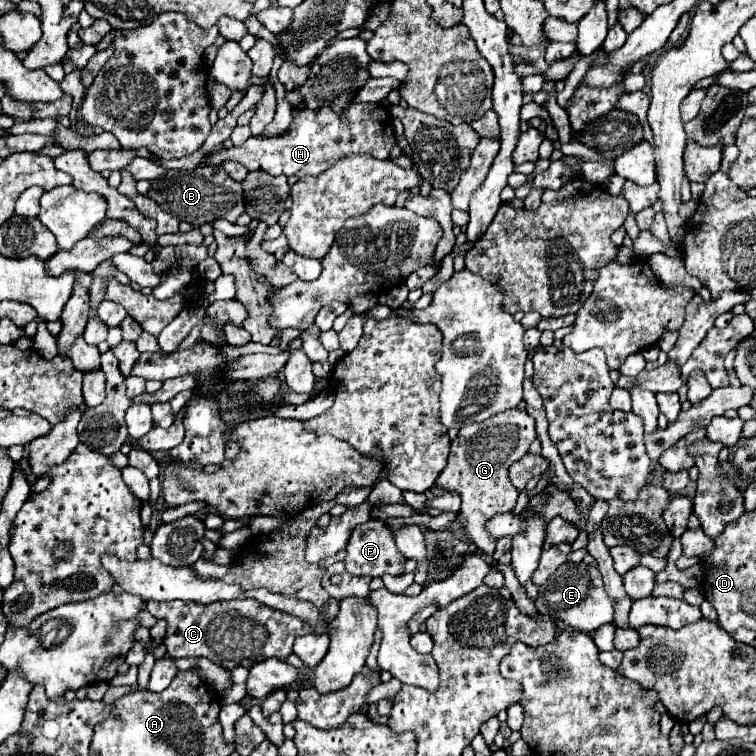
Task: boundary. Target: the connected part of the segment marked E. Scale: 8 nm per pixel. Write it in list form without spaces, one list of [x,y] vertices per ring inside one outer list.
[[[564,563],[564,565],[560,565],[546,579],[546,583],[540,587],[534,605],[540,613],[544,613],[544,615],[550,613],[558,621],[566,621],[572,629],[578,629],[584,633],[592,633],[600,625],[612,623],[612,619],[614,619],[614,605],[606,597],[602,577],[600,577],[596,567],[588,567],[586,563],[568,563],[568,565]]]

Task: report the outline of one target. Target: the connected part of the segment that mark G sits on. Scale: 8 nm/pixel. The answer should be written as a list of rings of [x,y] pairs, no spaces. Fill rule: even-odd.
[[[508,409],[486,421],[464,425],[458,431],[458,437],[452,441],[448,465],[436,479],[434,487],[456,491],[462,497],[462,509],[458,517],[460,527],[484,555],[494,555],[496,551],[496,537],[486,531],[486,523],[498,513],[512,511],[519,496],[519,491],[510,485],[510,481],[506,481],[508,467],[528,453],[528,447],[534,439],[534,419],[522,409]]]

